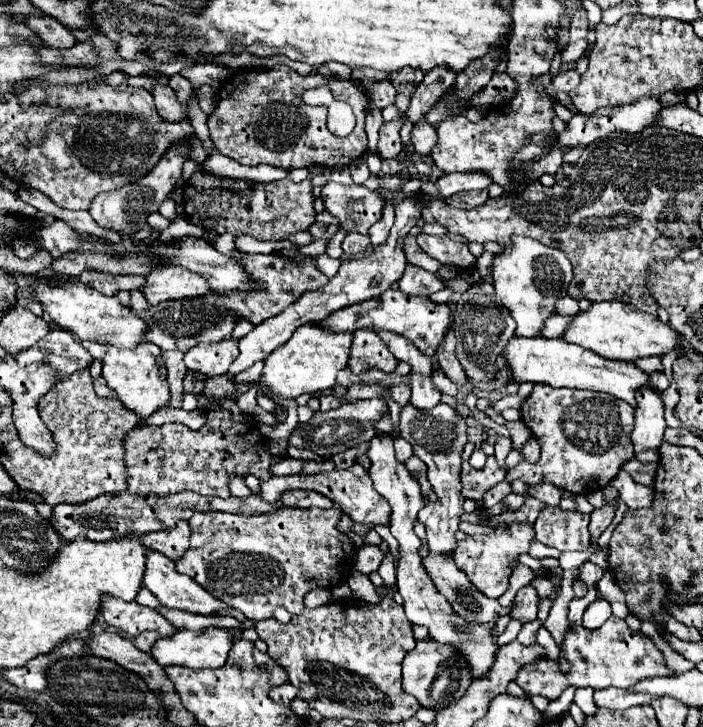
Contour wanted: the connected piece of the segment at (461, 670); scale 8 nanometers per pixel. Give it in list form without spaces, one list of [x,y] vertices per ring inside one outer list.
[[[432,639],[418,641],[402,663],[402,689],[414,695],[422,707],[446,707],[450,701],[460,699],[466,691],[464,679],[472,681],[464,661],[456,659],[450,645],[440,645]]]

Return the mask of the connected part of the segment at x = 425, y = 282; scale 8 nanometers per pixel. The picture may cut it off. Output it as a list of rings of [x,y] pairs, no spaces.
[[[406,263],[406,271],[404,271],[402,279],[400,279],[400,289],[402,291],[406,291],[408,295],[428,297],[428,295],[440,291],[442,287],[444,287],[442,281],[434,273],[426,271],[422,267],[416,267],[412,263]]]

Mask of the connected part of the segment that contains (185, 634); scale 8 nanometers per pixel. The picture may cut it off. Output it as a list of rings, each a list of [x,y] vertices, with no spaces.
[[[206,627],[204,631],[178,629],[170,639],[158,639],[150,655],[158,665],[186,665],[192,669],[216,669],[226,663],[230,651],[230,631]]]

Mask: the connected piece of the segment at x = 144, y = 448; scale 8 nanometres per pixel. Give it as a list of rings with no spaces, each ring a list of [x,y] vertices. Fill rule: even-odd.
[[[212,409],[206,413],[208,421],[202,429],[192,431],[182,423],[166,425],[138,425],[124,441],[126,487],[136,495],[174,495],[180,491],[194,491],[212,497],[230,497],[228,475],[254,473],[260,481],[270,477],[268,467],[276,457],[268,453],[268,441],[258,433],[256,425],[234,423],[228,409]]]

